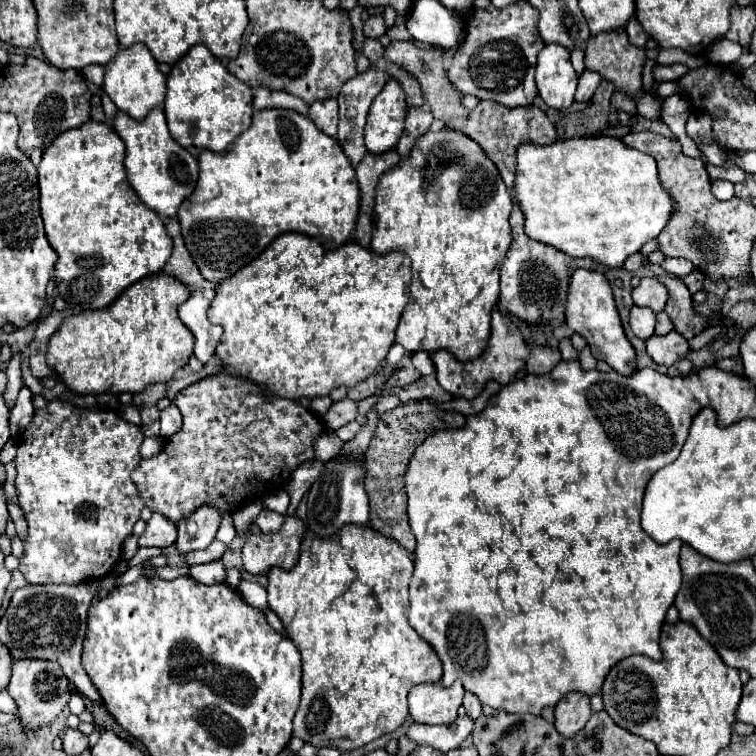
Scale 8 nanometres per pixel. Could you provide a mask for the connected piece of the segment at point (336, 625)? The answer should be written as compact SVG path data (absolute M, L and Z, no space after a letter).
M343 526L343 530L339 530L339 534L335 538L315 538L313 534L305 536L303 544L301 544L301 554L299 560L295 564L293 570L285 572L279 568L271 568L269 570L269 586L267 586L267 600L271 610L279 616L279 620L283 622L283 628L289 636L289 640L293 640L293 644L297 646L299 654L301 654L301 666L303 666L303 678L301 678L301 704L299 710L293 718L293 736L301 738L307 744L313 744L315 748L321 746L329 746L329 748L337 748L339 752L351 752L357 748L363 748L365 744L369 744L371 740L383 736L383 734L391 734L395 732L407 718L407 692L415 686L415 684L425 684L425 682L435 682L441 680L441 662L437 658L437 654L433 652L433 648L411 628L409 620L407 620L407 610L409 610L409 580L413 576L413 558L407 550L403 550L399 544L395 544L391 538L371 530L369 526Z

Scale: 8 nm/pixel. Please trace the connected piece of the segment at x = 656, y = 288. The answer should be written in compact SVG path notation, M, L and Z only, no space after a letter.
M643 278L641 284L633 290L633 302L637 306L647 306L659 314L667 304L667 288L657 278Z

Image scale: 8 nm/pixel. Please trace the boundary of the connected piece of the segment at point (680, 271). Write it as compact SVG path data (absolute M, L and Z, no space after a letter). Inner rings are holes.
M665 258L661 262L661 268L667 272L667 274L673 274L673 276L685 276L689 272L693 272L695 268L691 266L689 260L685 258Z

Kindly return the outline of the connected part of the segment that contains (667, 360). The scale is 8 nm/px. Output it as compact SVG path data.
M669 332L665 336L651 336L647 340L647 354L665 366L673 366L679 358L689 352L689 342L679 332Z

